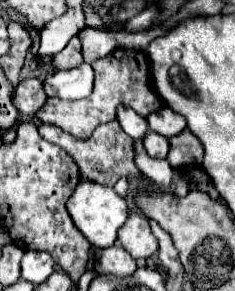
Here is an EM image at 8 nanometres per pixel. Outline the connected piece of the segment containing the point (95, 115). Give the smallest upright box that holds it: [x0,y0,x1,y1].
[36,49,163,139]

